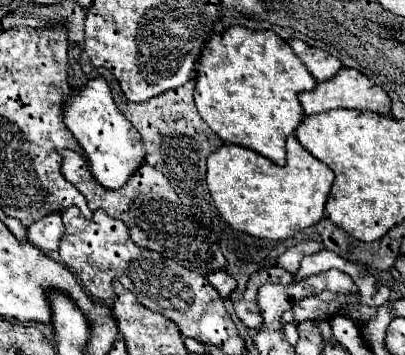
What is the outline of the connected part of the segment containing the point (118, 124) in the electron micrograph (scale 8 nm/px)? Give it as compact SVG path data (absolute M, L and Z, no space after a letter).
M104 76L88 80L82 88L70 88L70 94L66 96L62 106L62 116L64 124L82 146L92 176L104 188L122 188L122 184L126 184L126 180L130 178L130 172L134 172L134 168L144 162L144 148L140 136L116 108Z

